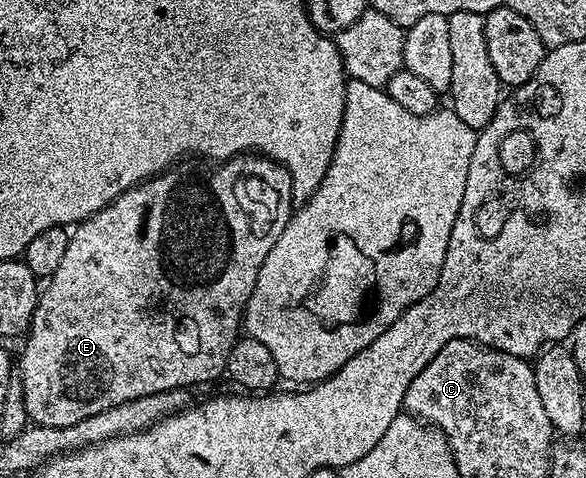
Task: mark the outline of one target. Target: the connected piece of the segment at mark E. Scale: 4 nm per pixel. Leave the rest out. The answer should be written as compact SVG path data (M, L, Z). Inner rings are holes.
M238 156L222 161L218 166L221 167L206 182L197 182L195 175L188 174L185 170L177 170L178 168L154 174L120 194L116 200L92 214L90 218L76 223L75 229L69 235L67 253L63 255L63 261L47 279L46 286L49 287L46 290L44 287L43 293L38 297L33 320L27 331L29 339L21 350L21 362L19 358L19 377L23 384L30 423L53 432L63 429L64 426L76 428L84 418L107 412L127 400L151 396L155 392L194 388L193 386L201 386L204 382L213 382L225 374L225 361L242 329L245 305L253 295L259 268L263 268L267 252L275 248L275 240L283 236L283 228L287 228L289 219L293 217L295 199L293 178L289 175L289 170L272 158Z

